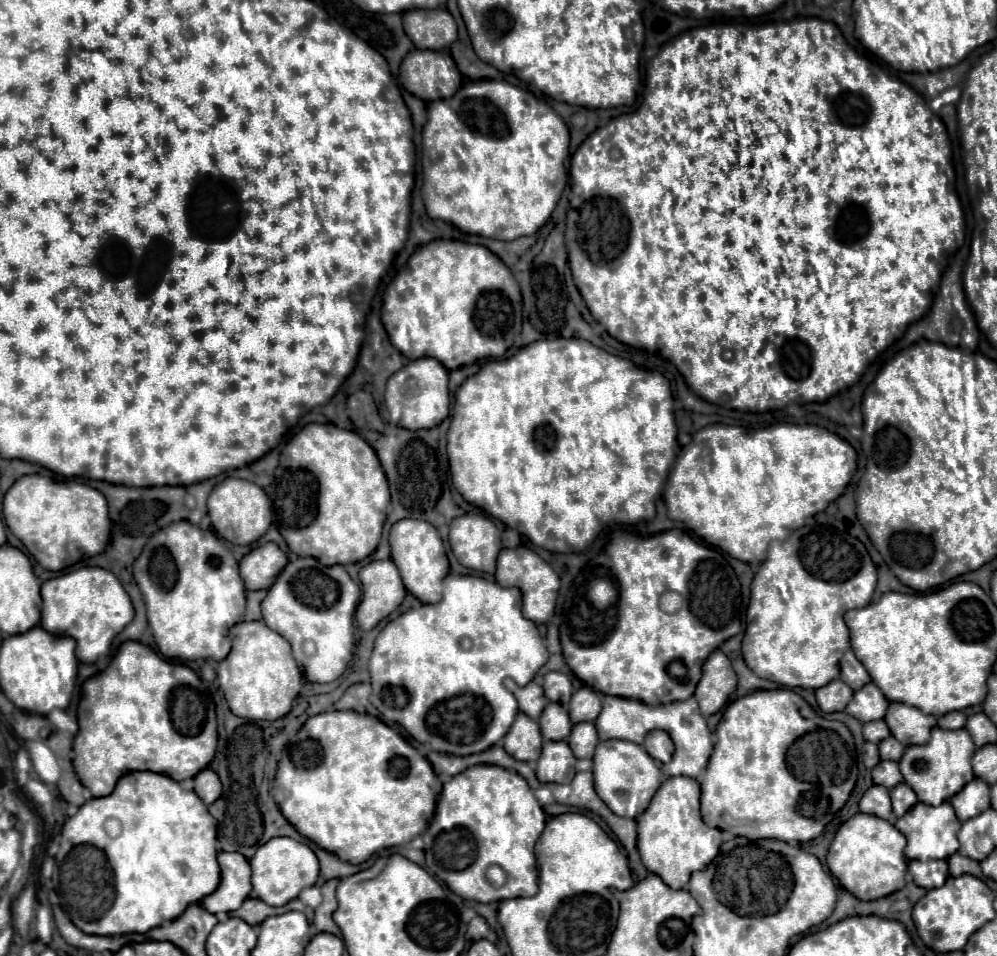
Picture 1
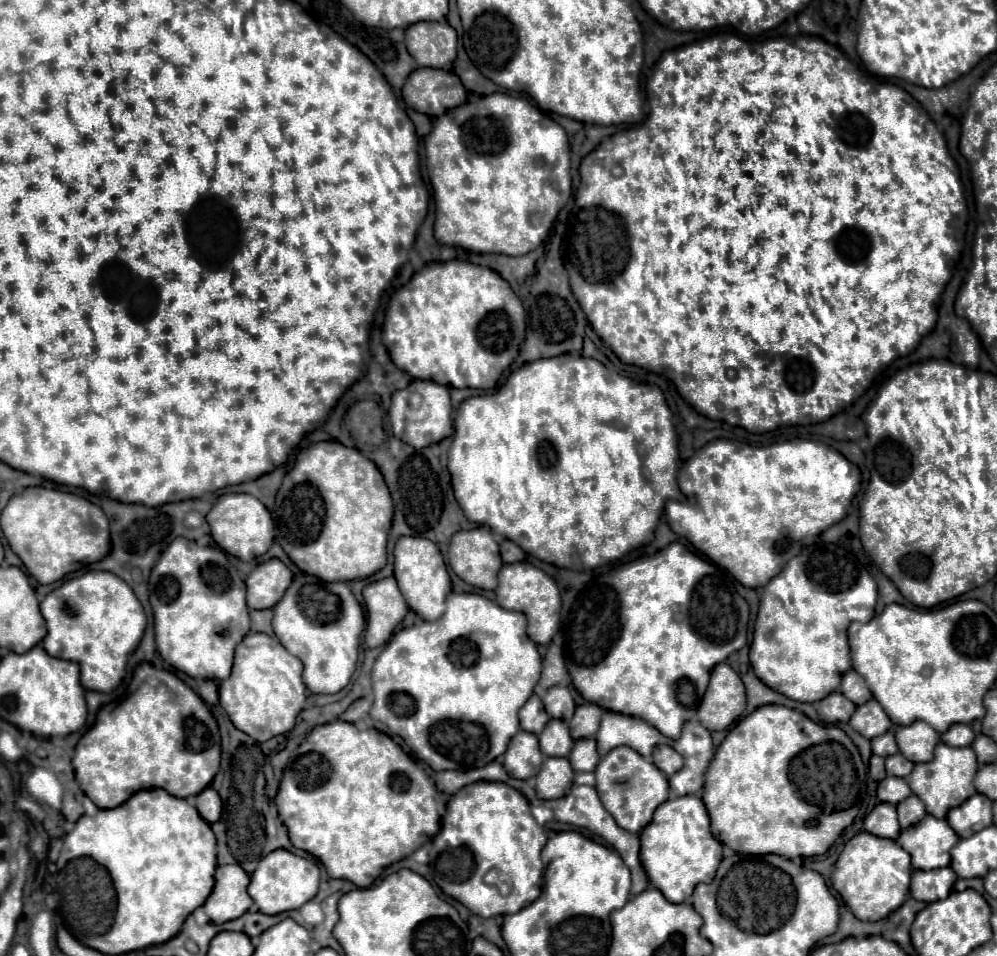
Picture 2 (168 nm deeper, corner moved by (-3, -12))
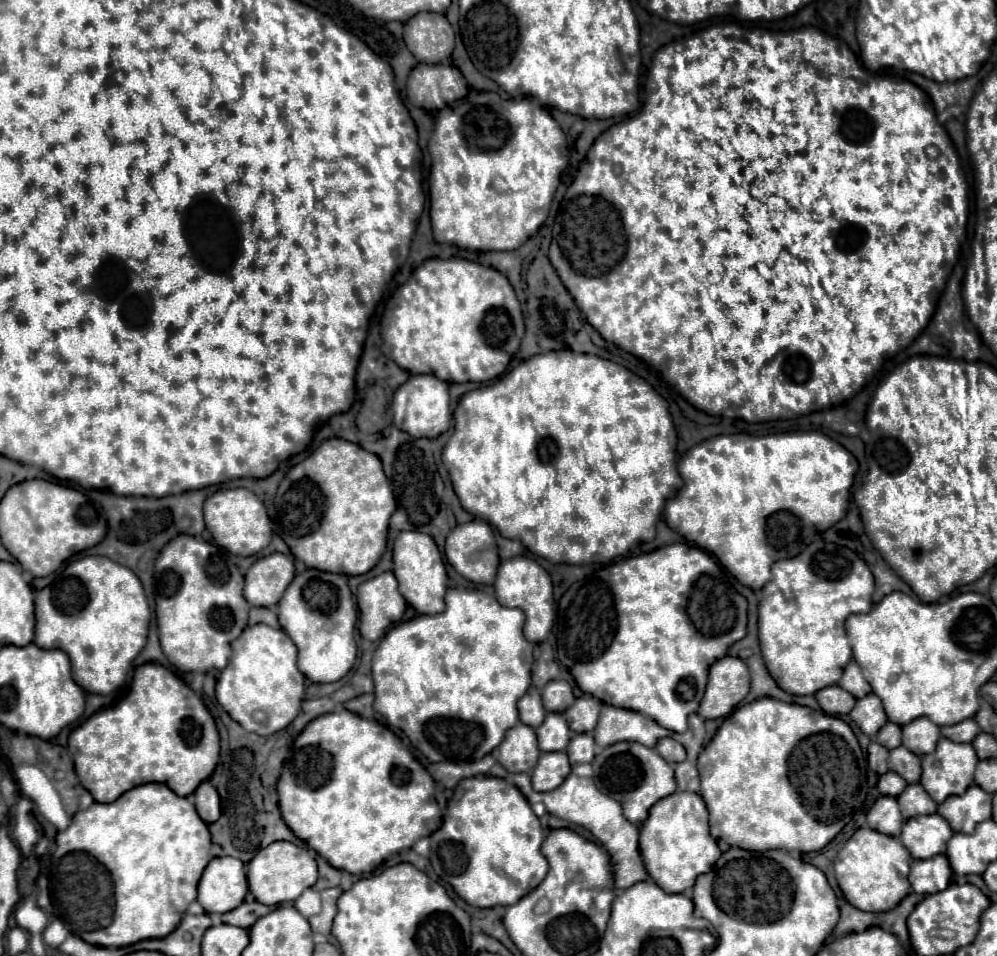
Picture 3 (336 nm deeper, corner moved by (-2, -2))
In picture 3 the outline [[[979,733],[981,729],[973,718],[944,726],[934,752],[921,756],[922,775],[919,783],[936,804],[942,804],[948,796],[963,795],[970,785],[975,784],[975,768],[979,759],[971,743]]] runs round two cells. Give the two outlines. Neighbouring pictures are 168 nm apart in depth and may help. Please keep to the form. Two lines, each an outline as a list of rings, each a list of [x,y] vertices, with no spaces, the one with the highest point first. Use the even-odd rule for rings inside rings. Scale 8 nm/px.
[[[973,718],[941,728],[941,737],[958,743],[972,743],[979,733],[981,729]]]
[[[941,737],[933,753],[921,756],[922,775],[919,778],[923,789],[936,804],[942,804],[948,796],[963,795],[975,784],[975,768],[979,759],[971,743],[958,743]]]

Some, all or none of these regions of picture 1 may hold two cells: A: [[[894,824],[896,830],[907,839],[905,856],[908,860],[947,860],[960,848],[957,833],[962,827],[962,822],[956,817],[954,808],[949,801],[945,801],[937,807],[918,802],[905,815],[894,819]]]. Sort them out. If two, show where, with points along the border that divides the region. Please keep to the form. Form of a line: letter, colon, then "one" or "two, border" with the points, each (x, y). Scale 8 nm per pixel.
A: one

